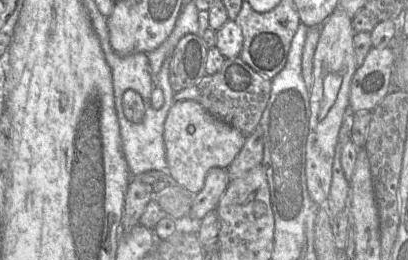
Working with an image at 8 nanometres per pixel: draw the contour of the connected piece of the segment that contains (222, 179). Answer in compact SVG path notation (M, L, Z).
M211 168L206 174L203 189L194 198L189 218L201 221L209 212L215 210L229 182L227 169Z

